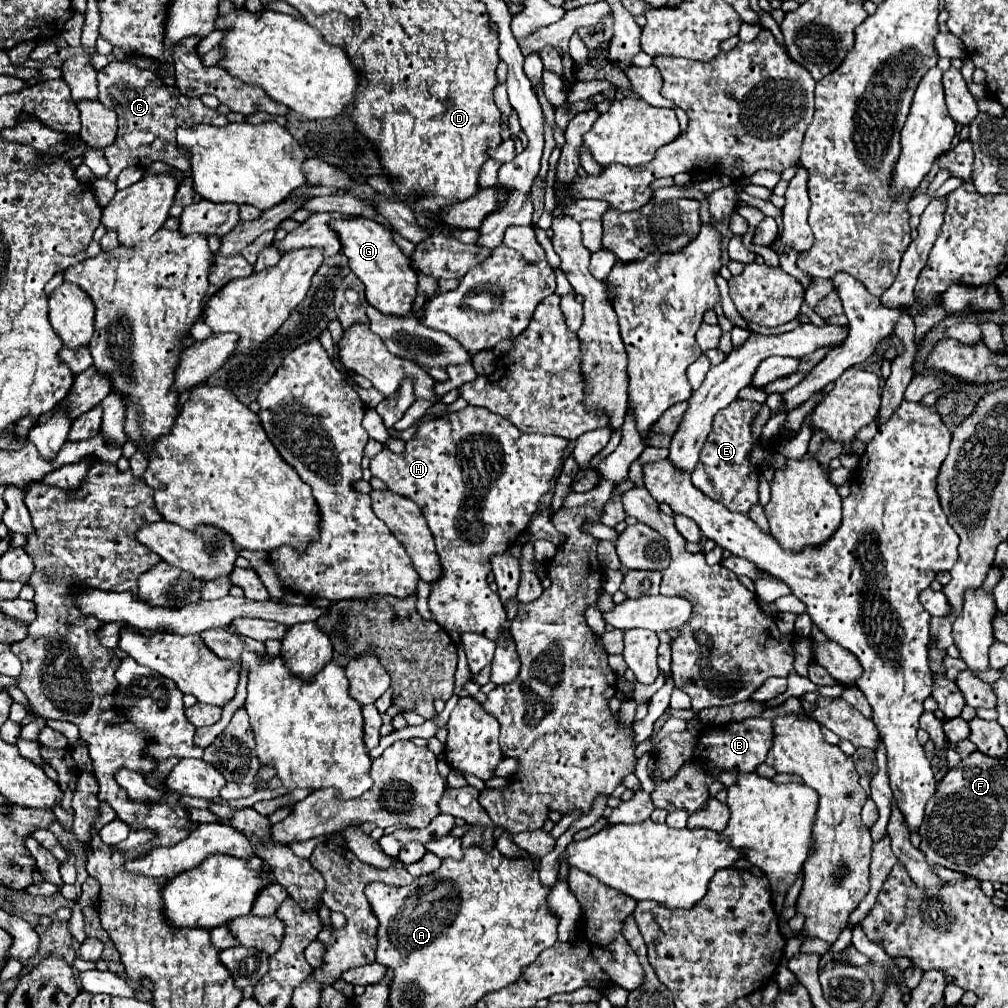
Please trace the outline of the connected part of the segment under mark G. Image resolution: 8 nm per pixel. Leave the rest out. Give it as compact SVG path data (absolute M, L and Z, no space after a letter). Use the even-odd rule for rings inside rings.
M362 217L334 221L332 227L340 233L342 251L348 257L352 273L366 285L366 301L384 315L408 317L418 293L418 273L410 267L410 259L394 243L392 233L386 227Z

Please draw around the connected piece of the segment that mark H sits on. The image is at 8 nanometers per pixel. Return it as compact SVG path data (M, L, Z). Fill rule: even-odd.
M464 407L456 413L434 417L422 423L412 439L406 441L404 453L392 453L386 447L372 457L372 475L382 479L390 491L412 499L422 515L426 515L428 527L436 541L436 551L442 563L442 577L436 585L432 585L432 593L428 599L430 611L446 631L458 629L458 633L474 631L488 635L488 639L496 641L500 627L506 623L504 605L488 587L488 573L492 553L504 553L510 549L518 537L526 531L534 511L536 501L548 491L550 479L556 469L560 469L560 453L568 441L554 435L526 435L516 429L508 419L484 409L484 407Z

